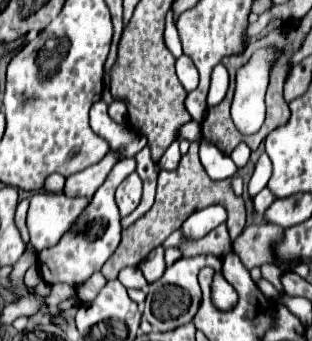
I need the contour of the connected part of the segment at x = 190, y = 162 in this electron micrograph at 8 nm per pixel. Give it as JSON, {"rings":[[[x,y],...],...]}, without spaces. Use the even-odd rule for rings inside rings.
{"rings":[[[192,142],[190,144],[188,154],[182,156],[182,160],[180,160],[176,170],[160,172],[154,206],[138,222],[134,222],[128,230],[122,232],[122,242],[120,242],[116,254],[102,266],[102,274],[108,280],[114,280],[118,276],[118,272],[122,268],[126,268],[126,266],[138,266],[142,260],[146,260],[146,256],[156,246],[160,246],[174,230],[178,230],[192,212],[202,210],[202,208],[212,206],[212,204],[220,204],[220,206],[224,206],[228,210],[228,232],[230,232],[230,238],[236,240],[240,236],[240,232],[246,226],[244,200],[232,192],[230,178],[222,180],[222,182],[214,182],[214,180],[208,178],[206,170],[200,164],[200,158],[198,158],[198,146],[200,146],[200,142]]]}

